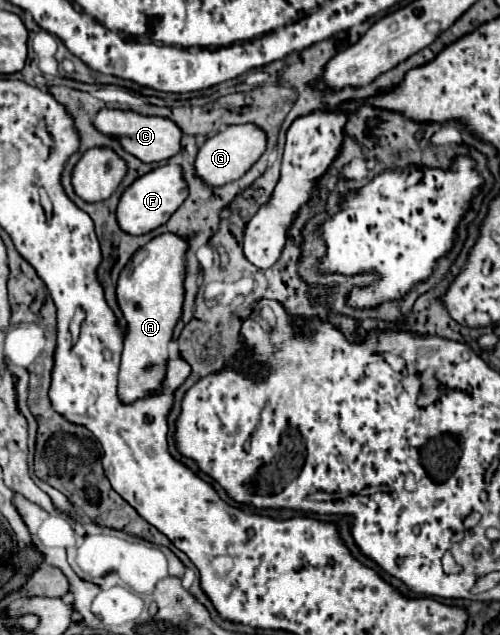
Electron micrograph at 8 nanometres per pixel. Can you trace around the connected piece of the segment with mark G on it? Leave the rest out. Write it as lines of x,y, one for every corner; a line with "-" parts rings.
241,124
241,126
227,126
223,132
215,134
213,138
207,138
207,142
199,148
195,158
195,172
197,176
209,184
209,186
223,186
237,178
241,178
265,152
267,138
265,134
253,126
253,124

